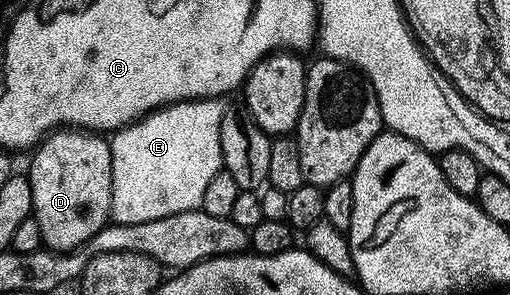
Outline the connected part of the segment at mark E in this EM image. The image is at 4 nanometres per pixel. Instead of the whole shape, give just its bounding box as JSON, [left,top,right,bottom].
[111,99,223,224]

